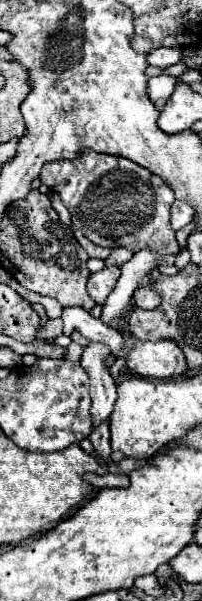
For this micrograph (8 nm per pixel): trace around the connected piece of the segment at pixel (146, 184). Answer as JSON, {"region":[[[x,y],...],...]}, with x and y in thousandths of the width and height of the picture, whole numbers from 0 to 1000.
{"region":[[[421,248],[381,265],[361,268],[262,268],[213,275],[193,288],[203,304],[223,304],[252,318],[282,314],[312,341],[342,348],[361,361],[361,378],[391,381],[431,398],[450,398],[470,408],[500,411],[629,411],[649,418],[698,418],[708,411],[777,414],[787,421],[886,421],[886,408],[866,401],[866,388],[837,371],[837,348],[866,334],[866,324],[847,321],[837,308],[738,281],[569,258],[500,258],[470,251]]]}

